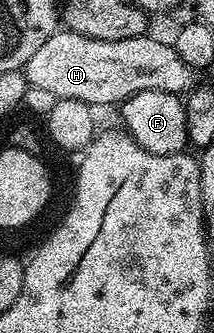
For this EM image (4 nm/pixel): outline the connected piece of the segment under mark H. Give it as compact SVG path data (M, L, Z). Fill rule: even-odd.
M58 30L31 54L25 63L26 81L43 90L51 90L58 100L82 100L84 104L120 105L130 96L143 90L163 90L177 92L194 87L194 69L179 58L172 43L152 40L152 35L123 38L119 42L107 42L87 38L83 34L75 34L68 30Z

